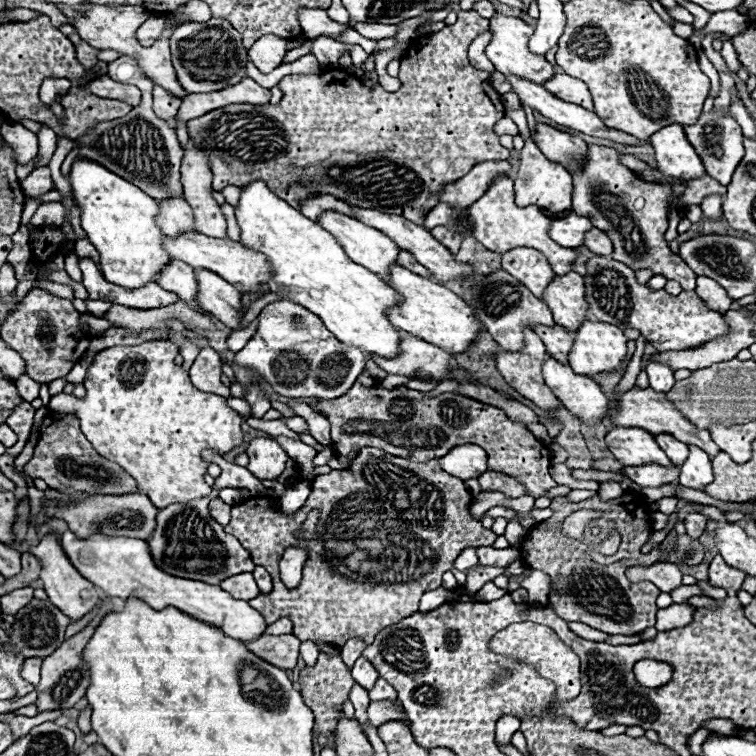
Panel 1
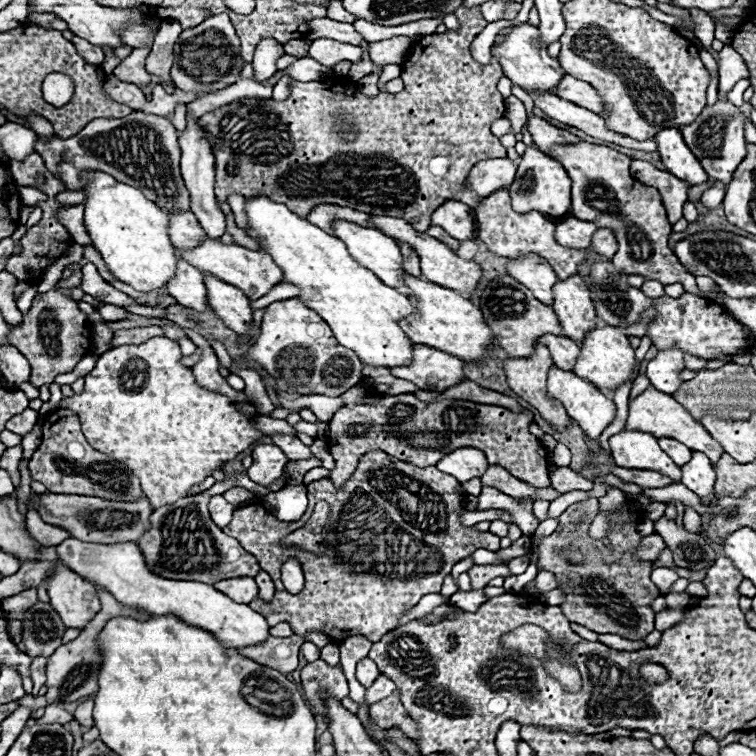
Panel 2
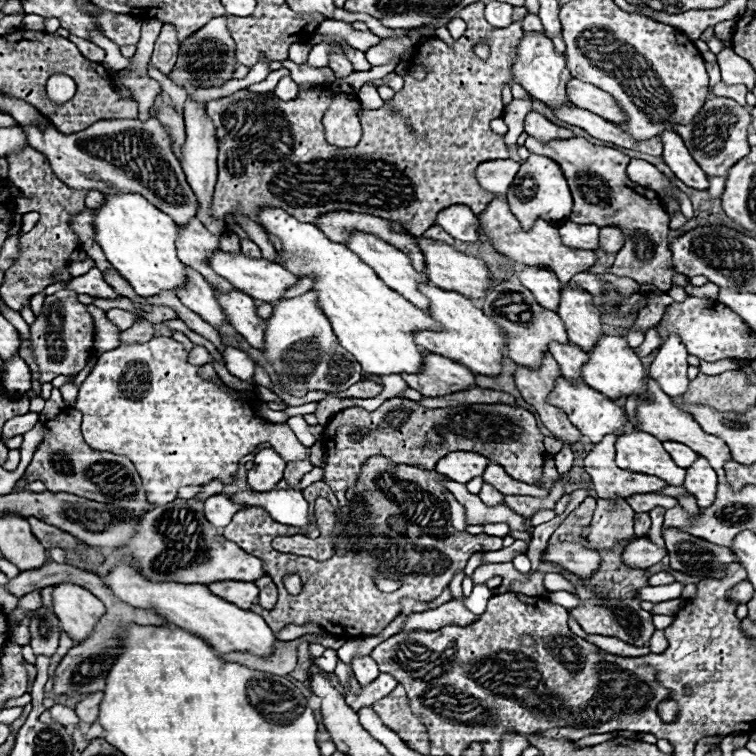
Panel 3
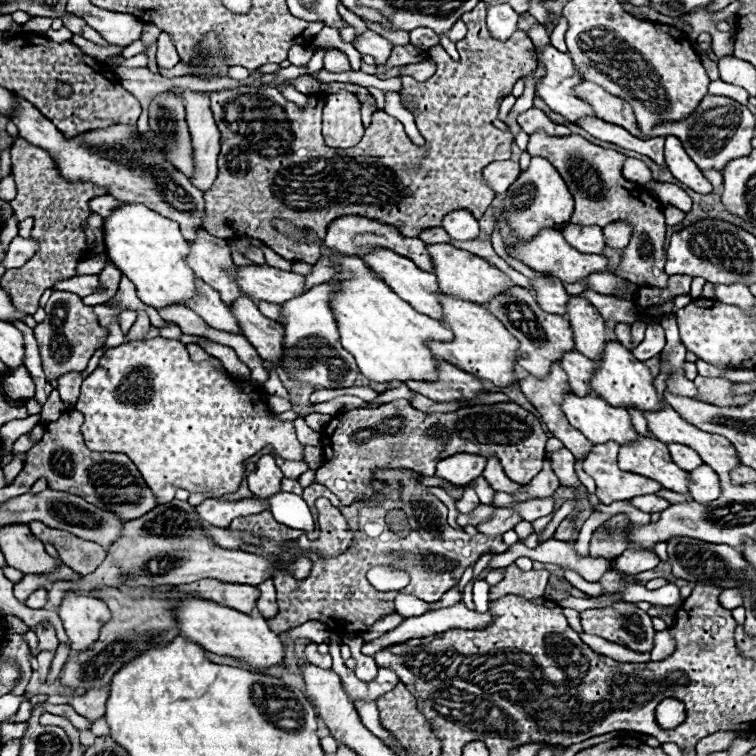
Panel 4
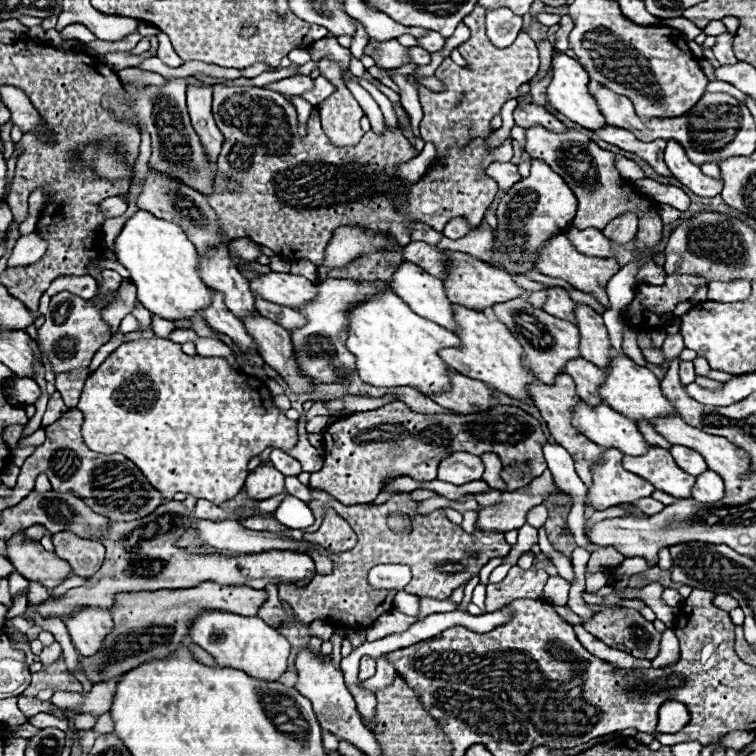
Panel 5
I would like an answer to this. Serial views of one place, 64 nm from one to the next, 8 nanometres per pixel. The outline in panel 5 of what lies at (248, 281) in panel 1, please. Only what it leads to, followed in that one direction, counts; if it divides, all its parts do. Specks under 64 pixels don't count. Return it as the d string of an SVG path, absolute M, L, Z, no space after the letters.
M266 272L258 274L250 282L250 290L260 294L264 300L280 304L280 306L300 306L314 298L316 284L306 280L304 276L284 274L284 272Z

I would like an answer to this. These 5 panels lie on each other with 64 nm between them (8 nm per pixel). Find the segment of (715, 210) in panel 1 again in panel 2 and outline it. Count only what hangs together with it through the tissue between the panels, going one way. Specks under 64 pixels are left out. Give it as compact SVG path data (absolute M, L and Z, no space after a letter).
M716 182L716 186L712 186L712 190L706 190L704 194L702 194L702 204L708 208L708 210L716 210L720 204L722 204L722 200L724 200L724 184L720 184L720 182Z

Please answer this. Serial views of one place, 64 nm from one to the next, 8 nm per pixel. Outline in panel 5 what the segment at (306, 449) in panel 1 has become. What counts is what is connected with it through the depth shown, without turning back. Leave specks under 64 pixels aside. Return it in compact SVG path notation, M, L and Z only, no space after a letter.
M164 338L120 344L100 368L88 376L76 408L84 412L82 436L86 446L100 454L124 454L164 498L186 492L222 504L234 498L244 486L250 458L258 456L268 446L292 450L298 444L298 422L288 420L284 412L274 406L262 380L230 368L224 358L188 356L182 352L180 344Z

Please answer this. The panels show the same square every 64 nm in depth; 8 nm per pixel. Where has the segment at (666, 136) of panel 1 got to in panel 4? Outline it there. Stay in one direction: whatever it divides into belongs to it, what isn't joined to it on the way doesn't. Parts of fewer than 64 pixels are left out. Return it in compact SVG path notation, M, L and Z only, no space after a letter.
M676 136L666 138L664 158L666 158L666 166L670 168L674 178L678 178L682 184L686 184L688 188L692 188L694 192L700 192L700 194L712 192L712 184L704 178L704 174L692 162L692 158L684 152L684 146Z

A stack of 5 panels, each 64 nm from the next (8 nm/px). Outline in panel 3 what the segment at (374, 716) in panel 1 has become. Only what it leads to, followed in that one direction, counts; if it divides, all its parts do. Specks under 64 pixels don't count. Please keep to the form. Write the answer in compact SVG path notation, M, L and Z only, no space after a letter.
M396 686L388 696L378 700L372 708L380 716L382 724L394 730L408 744L408 748L420 754L428 754L428 736L424 724L412 714L402 686Z

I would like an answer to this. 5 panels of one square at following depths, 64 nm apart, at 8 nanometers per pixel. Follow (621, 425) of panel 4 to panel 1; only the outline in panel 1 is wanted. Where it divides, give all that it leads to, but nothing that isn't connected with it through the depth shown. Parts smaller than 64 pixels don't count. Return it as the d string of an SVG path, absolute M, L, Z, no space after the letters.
M546 354L542 372L546 386L582 422L598 424L608 416L608 398L590 376L576 374L568 364L558 362L550 354Z

